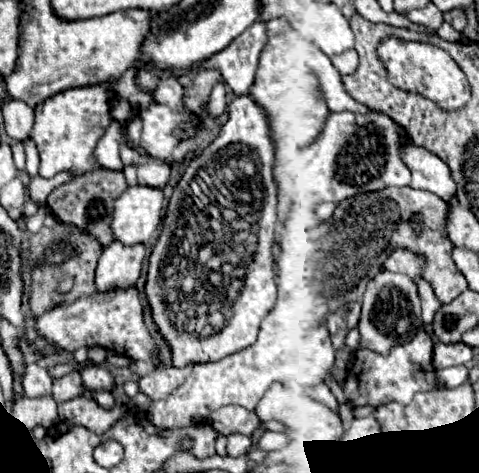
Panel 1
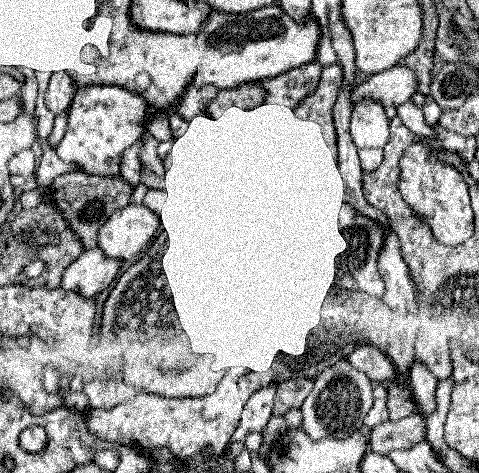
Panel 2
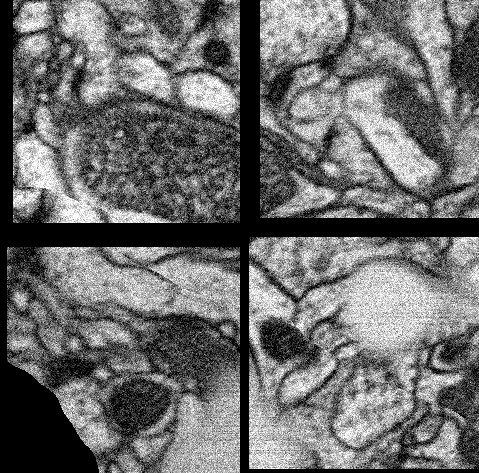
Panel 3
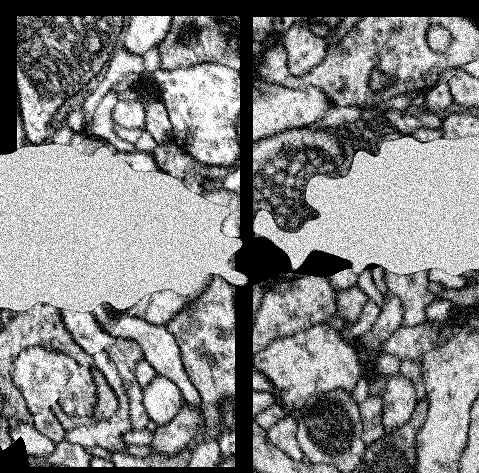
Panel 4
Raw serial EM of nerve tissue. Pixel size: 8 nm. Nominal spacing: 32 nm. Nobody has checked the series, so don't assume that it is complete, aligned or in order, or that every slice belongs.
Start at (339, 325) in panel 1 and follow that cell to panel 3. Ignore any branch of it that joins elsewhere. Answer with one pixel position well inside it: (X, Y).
(134, 360)

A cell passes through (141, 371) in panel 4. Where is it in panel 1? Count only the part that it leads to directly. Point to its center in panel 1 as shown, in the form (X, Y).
(347, 62)

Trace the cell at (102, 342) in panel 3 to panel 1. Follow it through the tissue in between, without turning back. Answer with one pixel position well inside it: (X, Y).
(316, 358)

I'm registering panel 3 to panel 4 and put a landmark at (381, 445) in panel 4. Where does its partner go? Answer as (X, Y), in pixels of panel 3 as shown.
(157, 354)

